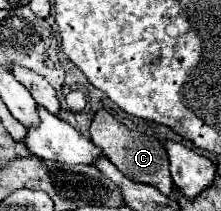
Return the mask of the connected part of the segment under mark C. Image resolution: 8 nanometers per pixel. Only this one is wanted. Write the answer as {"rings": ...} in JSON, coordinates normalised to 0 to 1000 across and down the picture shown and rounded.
{"rings":[[[443,517],[425,564],[416,564],[416,592],[407,592],[407,659],[425,668],[425,687],[443,687],[462,706],[462,725],[570,839],[588,839],[624,867],[697,877],[733,924],[778,915],[778,839],[769,839],[769,801],[760,801],[760,735],[751,735],[751,706],[733,697],[733,678],[706,649],[661,640],[643,621],[597,621],[570,592],[552,592],[543,573],[525,573],[480,517]]]}

